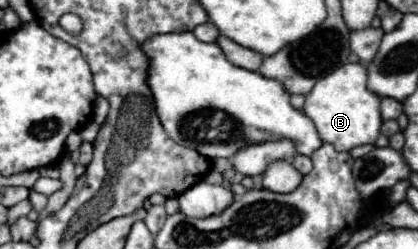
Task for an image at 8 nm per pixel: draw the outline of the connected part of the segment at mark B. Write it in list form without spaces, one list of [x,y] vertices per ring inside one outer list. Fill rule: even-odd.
[[[345,63],[333,73],[325,75],[305,95],[303,113],[315,123],[323,143],[331,143],[337,151],[351,151],[353,147],[375,143],[381,129],[381,99],[367,89],[367,73],[361,63]]]

